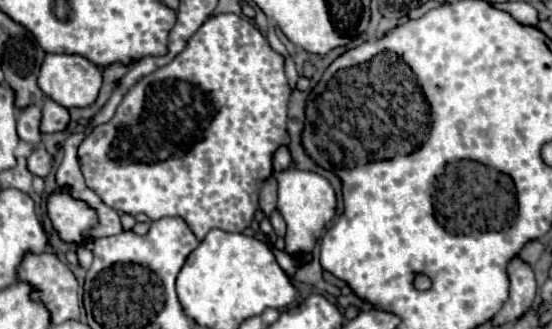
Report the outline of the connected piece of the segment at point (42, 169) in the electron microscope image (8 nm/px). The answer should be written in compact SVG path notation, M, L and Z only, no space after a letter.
M38 147L30 157L28 157L28 169L38 175L38 177L46 177L52 169L52 163L54 163L54 157L44 149L44 147Z

